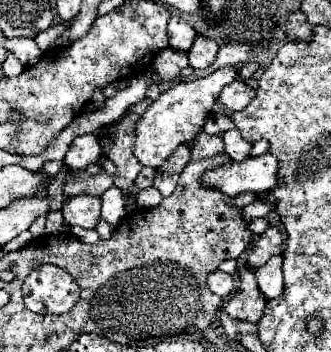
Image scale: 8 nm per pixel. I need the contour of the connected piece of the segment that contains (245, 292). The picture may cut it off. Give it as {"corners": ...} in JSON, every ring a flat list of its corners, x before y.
{"corners":[[242,266,240,268,240,286,238,286,236,294,226,300,224,312,228,312,234,320,258,324,264,314,264,308,266,308,266,298,262,296,262,292,254,280,254,274,246,266]]}

